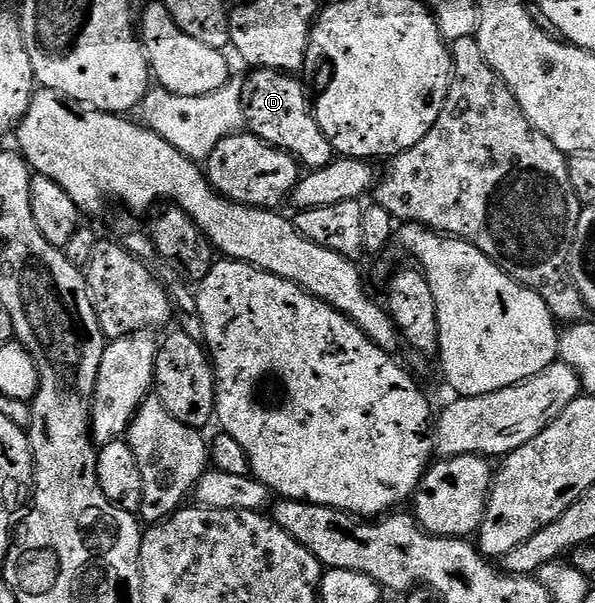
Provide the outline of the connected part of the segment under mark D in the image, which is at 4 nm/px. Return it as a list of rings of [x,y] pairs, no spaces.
[[[277,70],[250,71],[243,83],[243,121],[246,129],[255,134],[265,144],[292,154],[300,167],[308,171],[324,170],[333,161],[333,151],[321,124],[317,124],[312,99],[307,99],[298,77]]]

